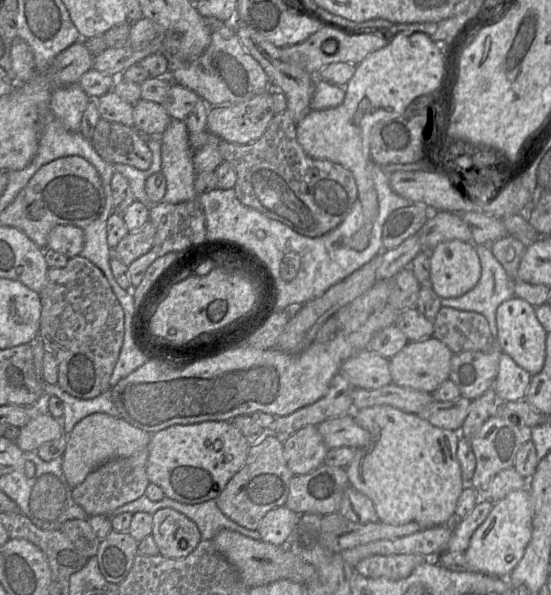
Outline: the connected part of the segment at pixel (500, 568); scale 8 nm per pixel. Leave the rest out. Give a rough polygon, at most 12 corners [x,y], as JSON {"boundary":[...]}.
{"boundary":[[528,488],[494,502],[464,552],[507,578],[532,536]]}

